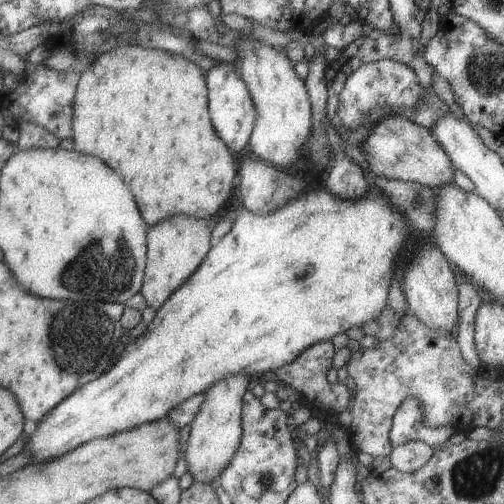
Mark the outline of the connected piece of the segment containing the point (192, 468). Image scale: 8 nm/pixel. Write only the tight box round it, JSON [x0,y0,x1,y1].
[184,374,250,483]

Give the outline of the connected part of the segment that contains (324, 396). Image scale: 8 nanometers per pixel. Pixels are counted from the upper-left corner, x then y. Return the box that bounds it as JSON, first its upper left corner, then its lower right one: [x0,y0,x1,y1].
[275,341,352,425]

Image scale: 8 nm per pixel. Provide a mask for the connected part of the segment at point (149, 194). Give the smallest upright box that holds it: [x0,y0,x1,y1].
[73,44,237,311]

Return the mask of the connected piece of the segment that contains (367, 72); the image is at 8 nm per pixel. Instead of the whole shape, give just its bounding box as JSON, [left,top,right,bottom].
[338,59,428,130]

